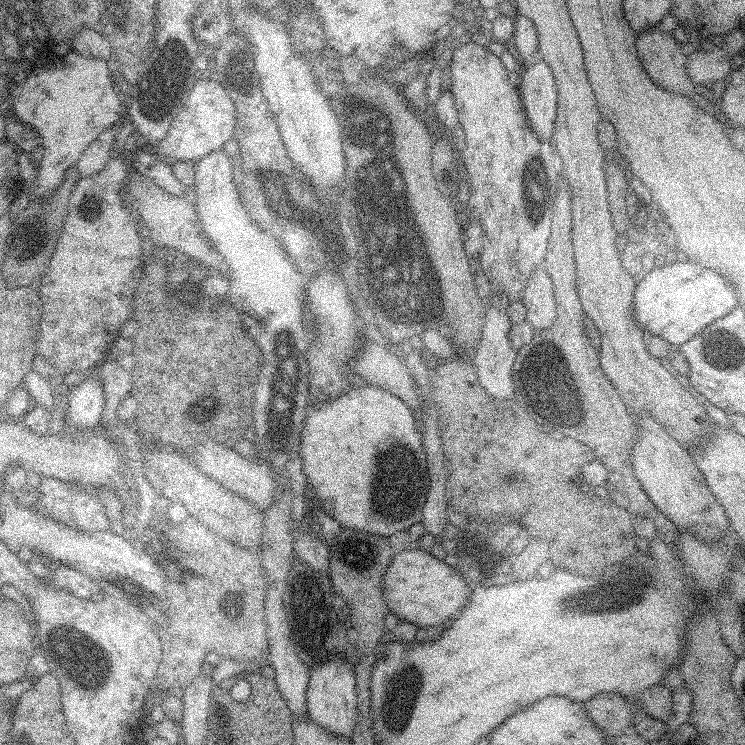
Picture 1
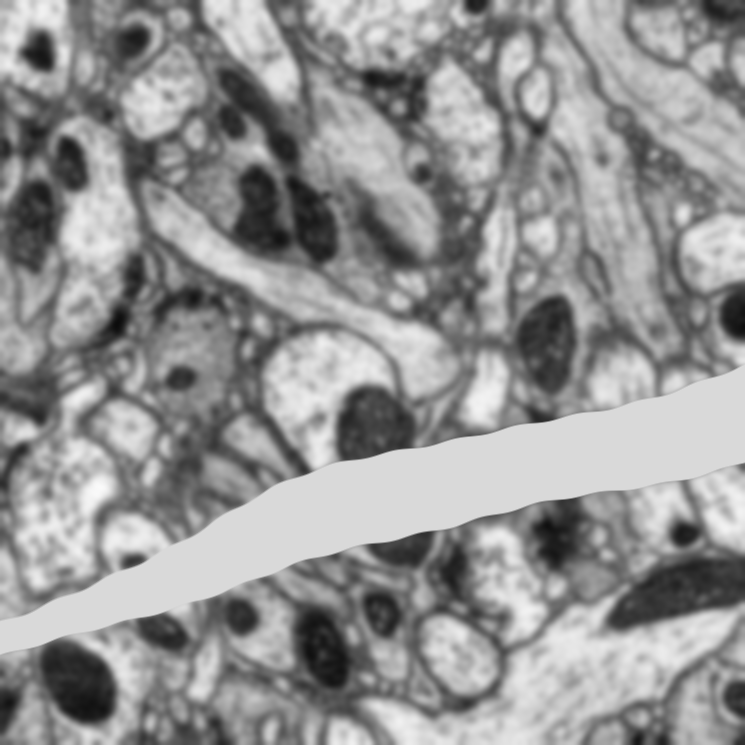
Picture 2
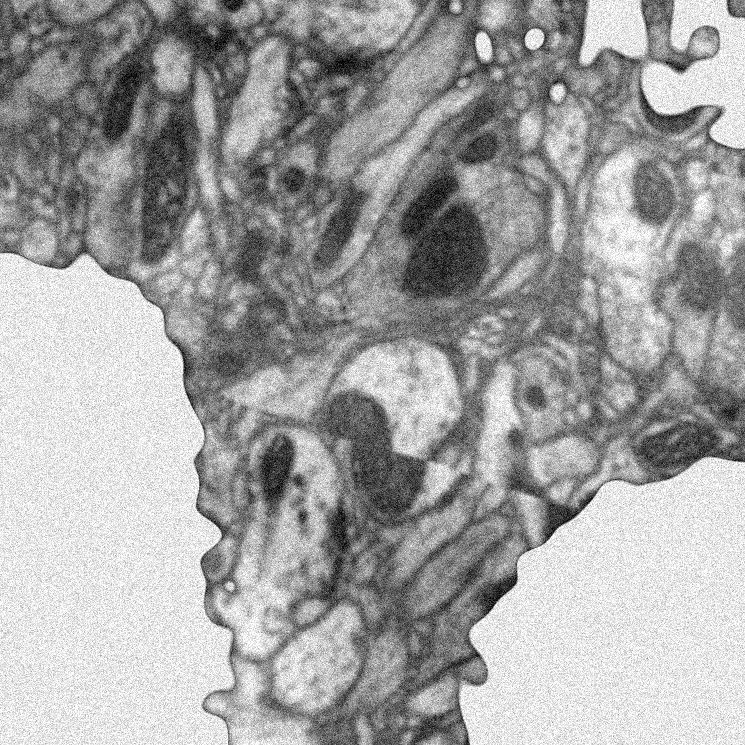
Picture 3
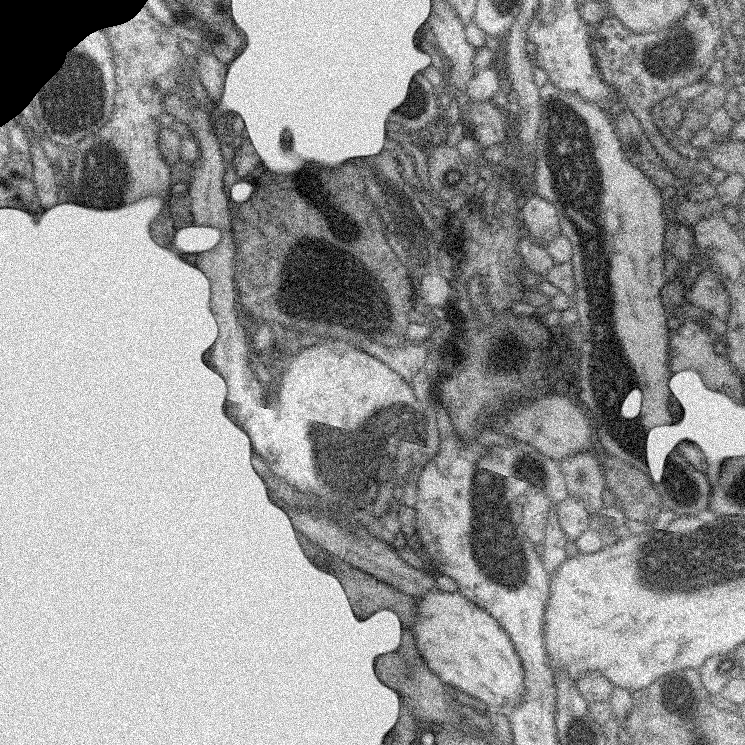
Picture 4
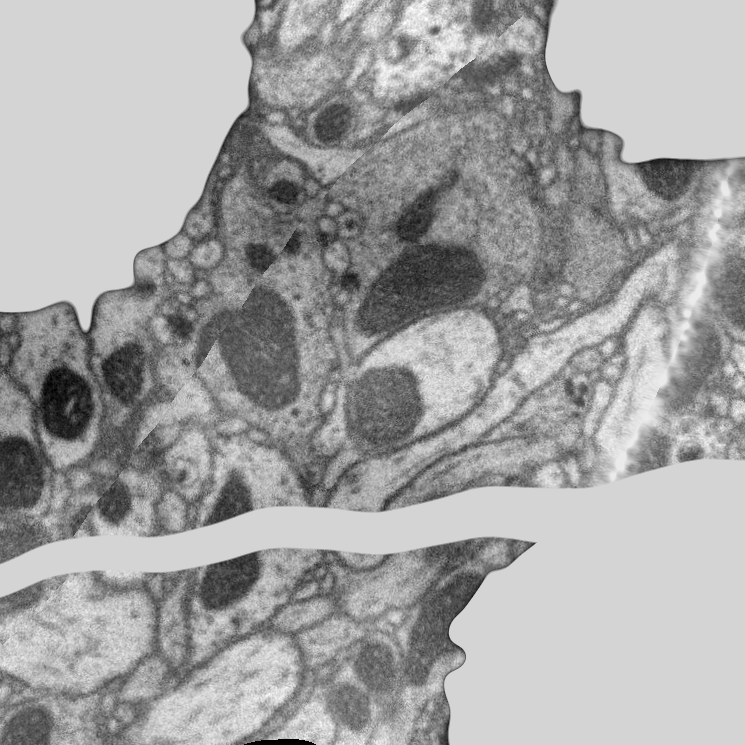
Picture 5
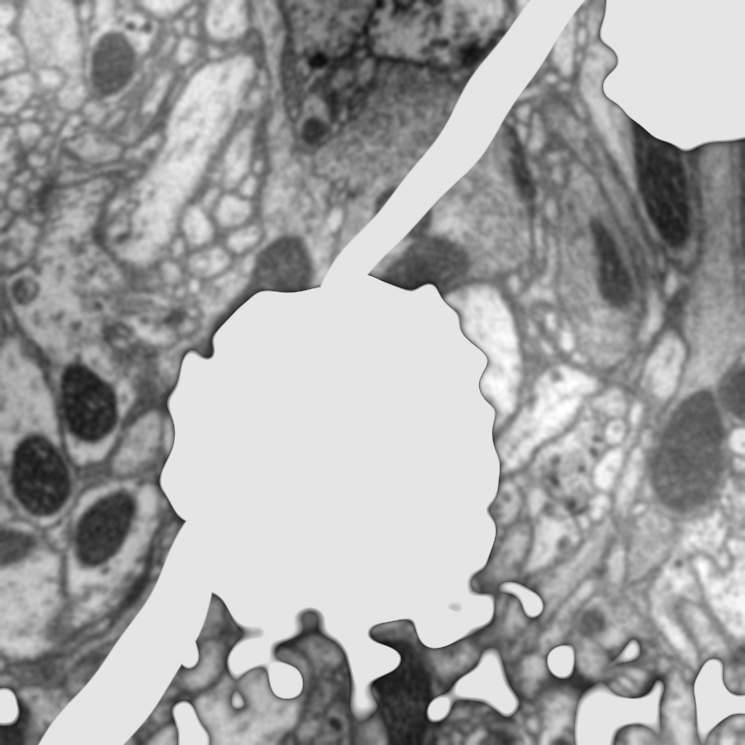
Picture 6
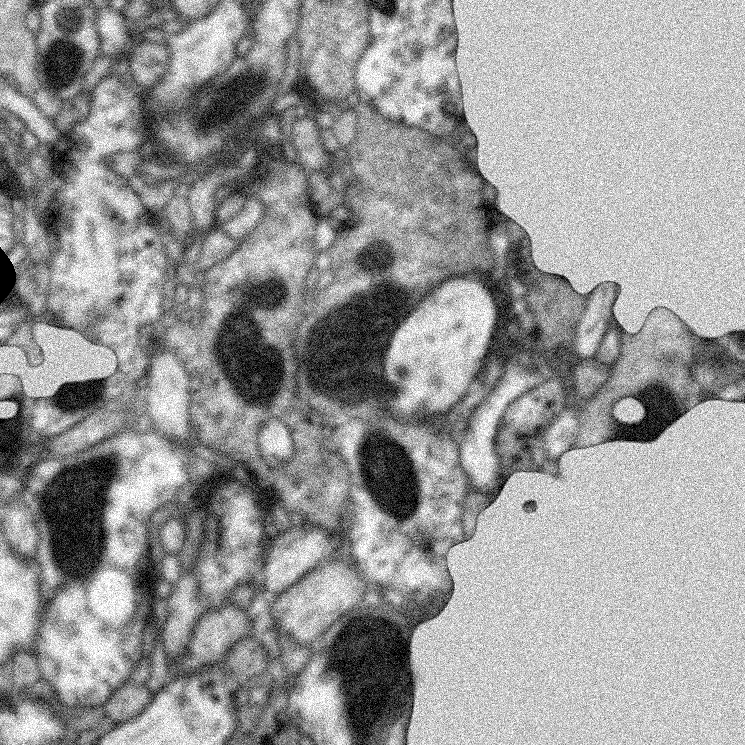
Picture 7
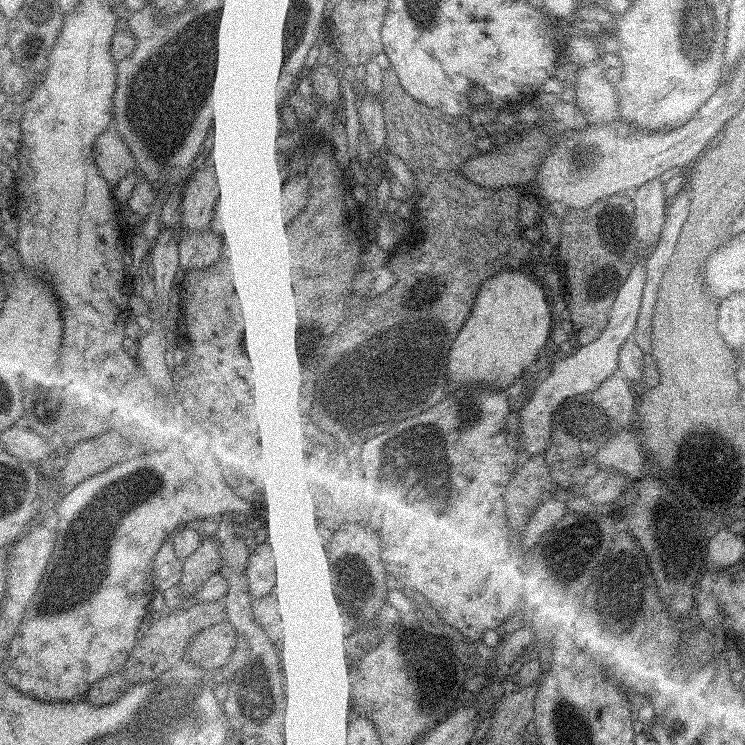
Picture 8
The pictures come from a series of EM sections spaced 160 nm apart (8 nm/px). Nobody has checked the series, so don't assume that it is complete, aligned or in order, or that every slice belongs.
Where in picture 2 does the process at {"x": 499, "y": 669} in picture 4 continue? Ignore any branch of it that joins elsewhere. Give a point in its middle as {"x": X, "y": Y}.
{"x": 463, "y": 661}

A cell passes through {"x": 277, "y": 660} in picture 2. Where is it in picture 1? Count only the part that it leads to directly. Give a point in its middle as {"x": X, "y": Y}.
{"x": 214, "y": 594}

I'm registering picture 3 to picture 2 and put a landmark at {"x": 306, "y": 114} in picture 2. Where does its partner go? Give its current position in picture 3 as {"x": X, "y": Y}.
{"x": 426, "y": 115}

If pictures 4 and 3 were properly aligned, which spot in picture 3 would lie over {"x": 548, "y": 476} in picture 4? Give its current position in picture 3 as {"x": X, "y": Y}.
{"x": 249, "y": 479}

